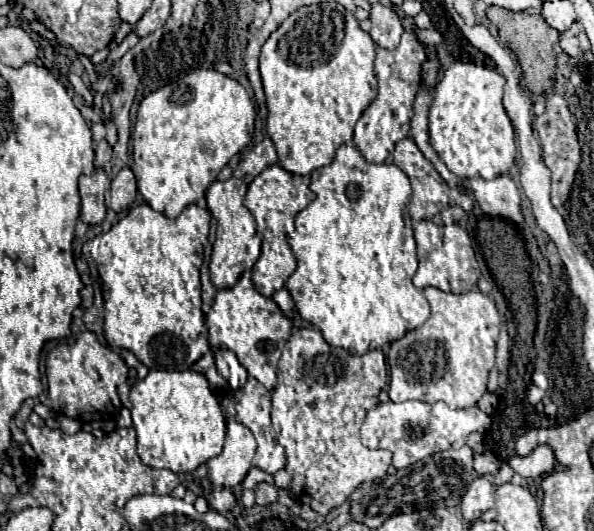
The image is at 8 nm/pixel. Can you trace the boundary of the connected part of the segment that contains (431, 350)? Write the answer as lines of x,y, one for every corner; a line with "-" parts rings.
425,287
423,295
431,305
431,317
425,325
409,331
389,347
389,397
391,401
419,399
427,403
437,403
443,399
455,409
471,407
487,391
487,377
495,367
495,341
499,337
501,323
497,307
493,299
483,295
479,289
465,295
455,295
435,287

